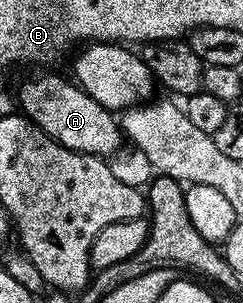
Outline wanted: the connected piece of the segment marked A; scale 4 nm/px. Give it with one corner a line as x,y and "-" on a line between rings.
39,75
36,79
27,79
17,91
17,103
21,106
22,114
26,115
35,126
40,127
51,139
56,139
65,149
73,149
77,153
86,155
97,155
100,157
111,157
111,154
125,143
125,136
120,120
112,112
107,111
89,93
85,93
78,83
62,79
59,75

